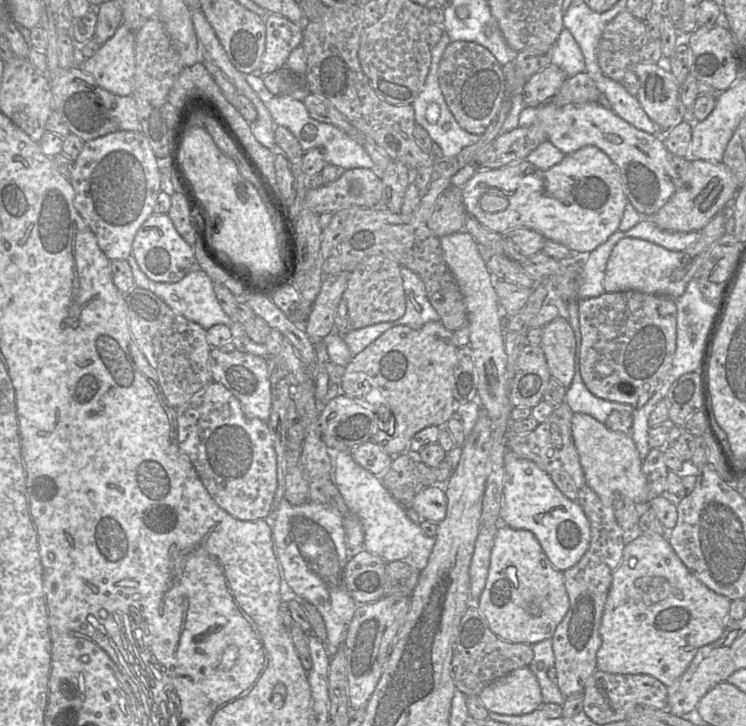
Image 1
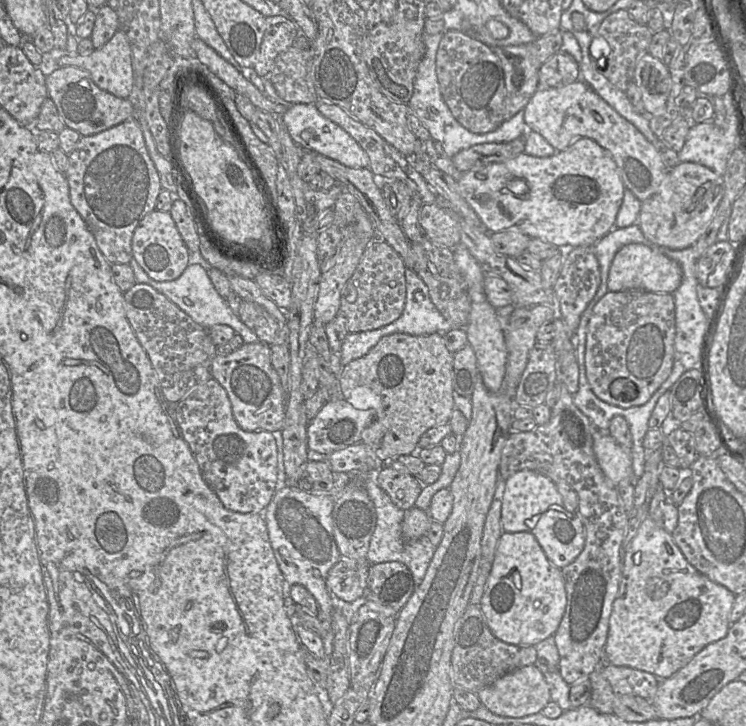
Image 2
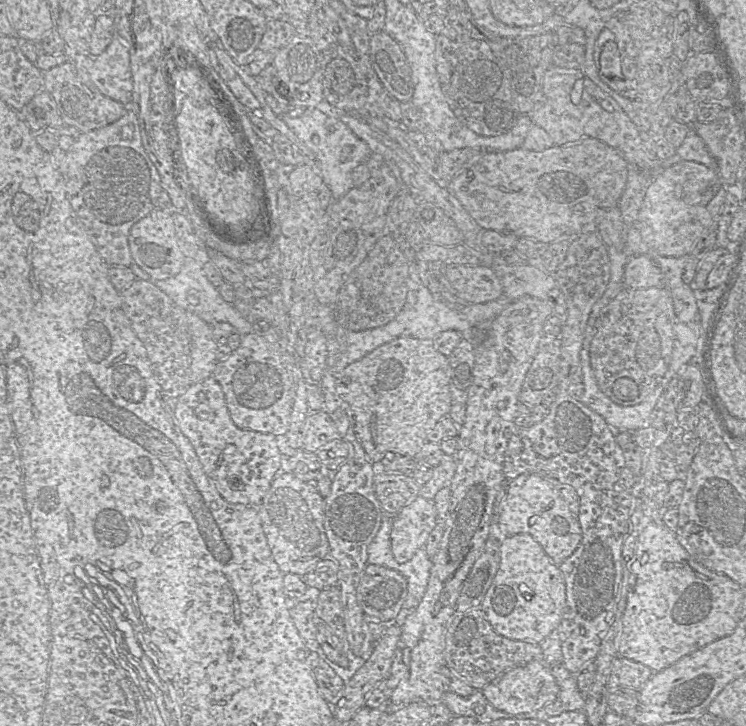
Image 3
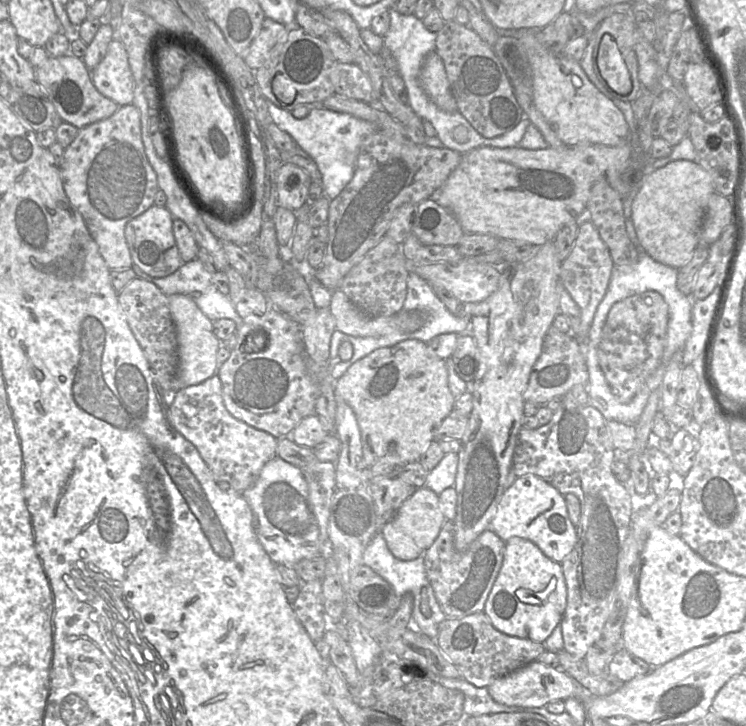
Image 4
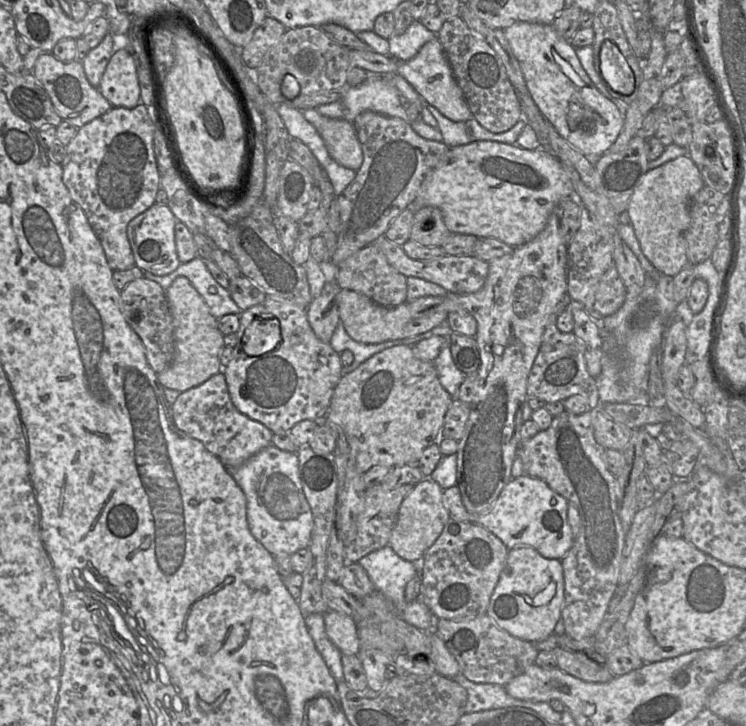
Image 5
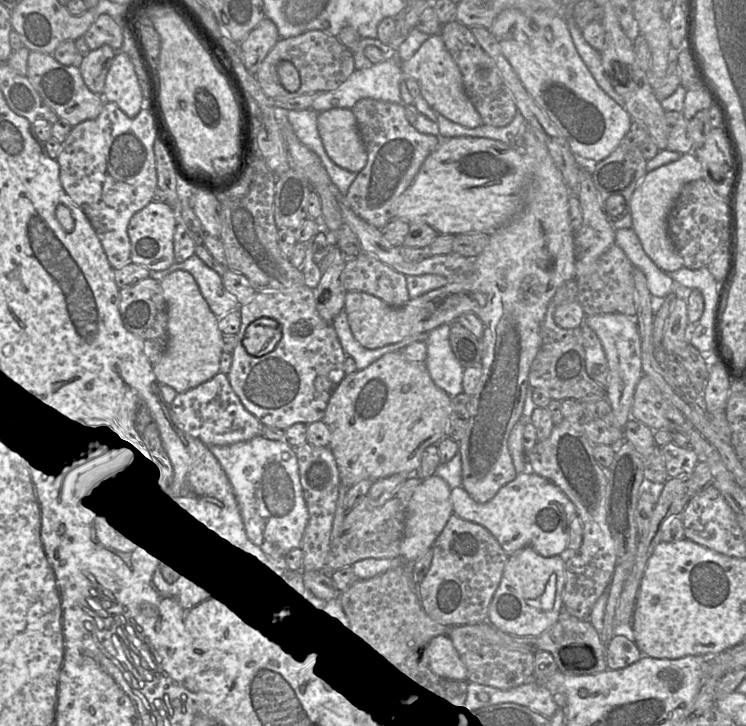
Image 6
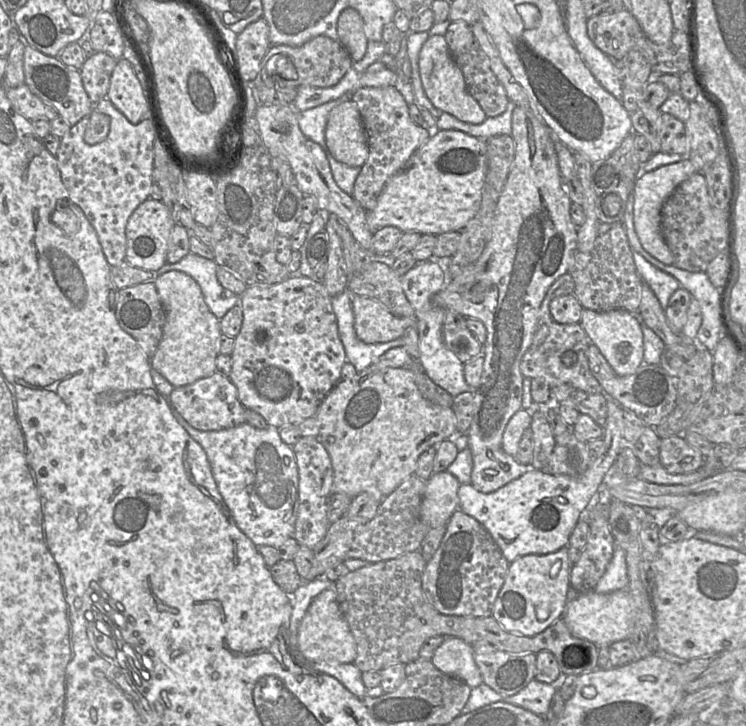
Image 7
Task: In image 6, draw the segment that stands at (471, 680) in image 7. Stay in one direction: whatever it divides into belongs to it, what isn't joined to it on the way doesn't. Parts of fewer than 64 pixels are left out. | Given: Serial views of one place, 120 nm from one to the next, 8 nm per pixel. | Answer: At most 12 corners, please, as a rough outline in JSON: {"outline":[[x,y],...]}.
{"outline":[[448,635],[429,642],[429,667],[468,681],[467,668]]}

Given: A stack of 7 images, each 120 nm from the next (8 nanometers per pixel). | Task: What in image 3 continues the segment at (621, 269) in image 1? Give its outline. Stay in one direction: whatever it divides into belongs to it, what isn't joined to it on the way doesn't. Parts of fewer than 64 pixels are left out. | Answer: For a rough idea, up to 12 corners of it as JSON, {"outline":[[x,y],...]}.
{"outline":[[647,256],[631,258],[624,289],[663,286],[660,268]]}

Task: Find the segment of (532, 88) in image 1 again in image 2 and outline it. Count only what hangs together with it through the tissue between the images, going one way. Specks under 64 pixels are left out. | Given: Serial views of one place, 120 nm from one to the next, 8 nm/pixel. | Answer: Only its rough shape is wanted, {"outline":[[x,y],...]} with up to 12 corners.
{"outline":[[559,51],[539,69],[539,88],[580,79],[580,67]]}

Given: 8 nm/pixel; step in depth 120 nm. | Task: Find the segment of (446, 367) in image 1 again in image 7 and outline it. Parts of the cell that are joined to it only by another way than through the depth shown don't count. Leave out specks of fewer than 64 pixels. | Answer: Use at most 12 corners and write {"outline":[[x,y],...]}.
{"outline":[[370,365],[321,402],[333,493],[379,502],[458,434],[409,367]]}

